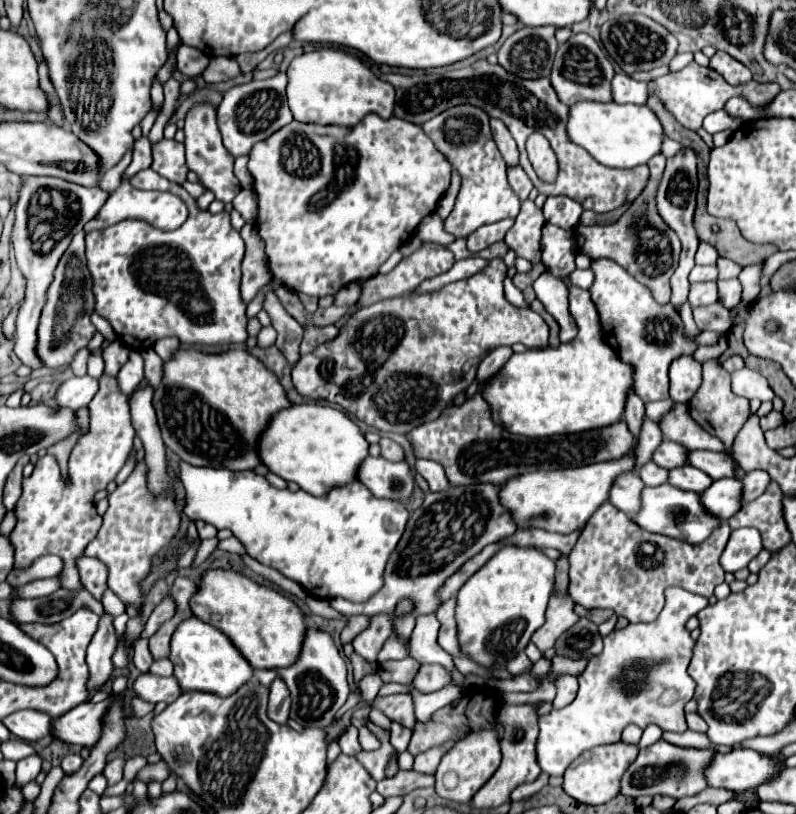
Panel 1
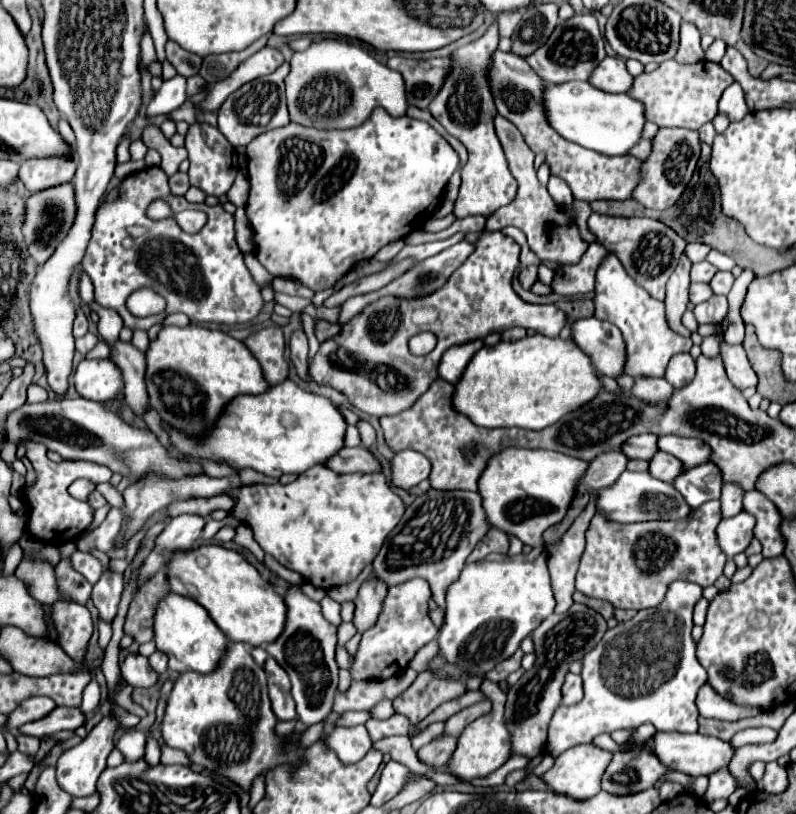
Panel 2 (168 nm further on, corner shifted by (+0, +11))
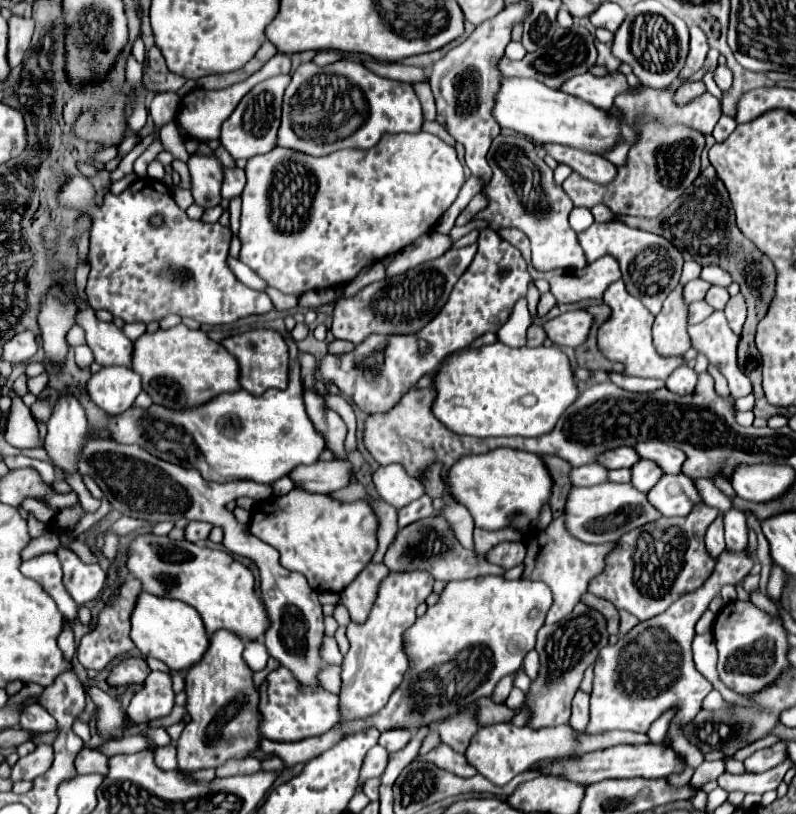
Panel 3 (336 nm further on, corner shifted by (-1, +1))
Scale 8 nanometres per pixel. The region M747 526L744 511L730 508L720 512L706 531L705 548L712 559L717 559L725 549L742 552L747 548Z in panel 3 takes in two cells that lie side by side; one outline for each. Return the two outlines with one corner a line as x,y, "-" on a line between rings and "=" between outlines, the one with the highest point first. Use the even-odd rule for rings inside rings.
730,508
720,512
723,518
724,540
726,549
742,552
747,548
748,524
746,514
740,509
=
718,515
706,531
705,548
712,559
717,559
726,549
722,515

